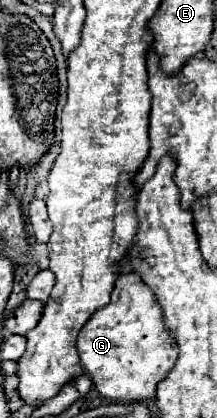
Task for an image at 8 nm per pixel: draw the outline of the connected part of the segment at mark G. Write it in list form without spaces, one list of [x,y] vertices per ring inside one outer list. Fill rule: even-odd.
[[[137,273],[121,275],[109,305],[95,311],[77,337],[77,351],[95,389],[111,401],[145,401],[157,391],[159,381],[171,371],[177,349],[175,337],[165,325],[155,295]]]

